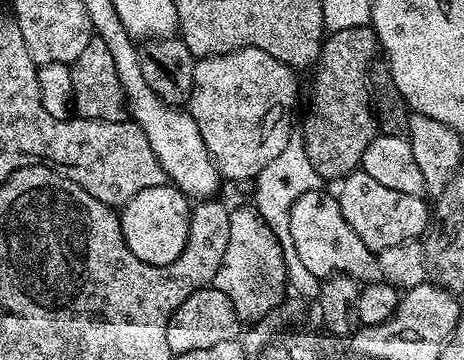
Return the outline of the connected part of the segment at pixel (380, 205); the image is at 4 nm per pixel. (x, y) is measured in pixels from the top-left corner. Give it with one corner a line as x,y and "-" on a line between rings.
361,170
351,172
341,181
340,187
342,187
342,192
337,193
338,205
348,226
376,220
382,226
382,244
400,246
400,242
418,240
427,231
426,223
429,220
431,223
432,212
431,209
430,212
426,209
425,199
422,196
400,194
398,190
388,190
388,186
380,186
376,178
368,178
368,174

